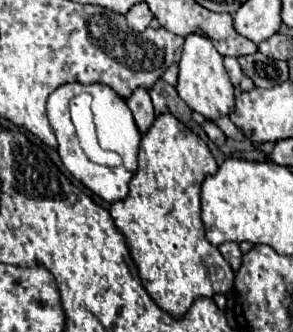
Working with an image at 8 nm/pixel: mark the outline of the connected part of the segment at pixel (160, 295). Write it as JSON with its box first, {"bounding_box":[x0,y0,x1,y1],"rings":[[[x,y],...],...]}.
{"bounding_box":[110,112,234,316],"rings":[[[170,112],[158,114],[150,130],[142,136],[140,154],[138,154],[138,170],[130,180],[130,192],[124,200],[110,204],[110,216],[116,228],[124,234],[128,252],[138,268],[138,276],[146,292],[152,300],[172,316],[184,316],[194,298],[206,296],[212,298],[214,294],[222,292],[228,294],[234,284],[234,272],[230,270],[228,262],[222,258],[220,250],[206,240],[204,224],[200,218],[200,186],[208,174],[218,170],[212,152],[208,150],[206,142],[194,134],[190,128],[182,128],[184,124]]]}

